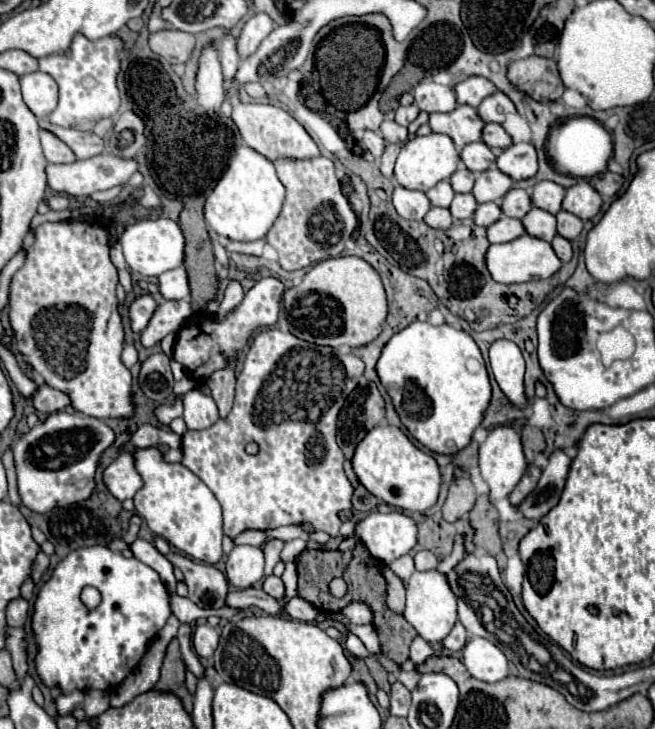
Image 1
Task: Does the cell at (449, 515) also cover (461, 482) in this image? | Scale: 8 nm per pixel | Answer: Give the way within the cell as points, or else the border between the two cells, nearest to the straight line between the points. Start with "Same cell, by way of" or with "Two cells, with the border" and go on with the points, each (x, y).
Same cell, by way of (455, 499)

